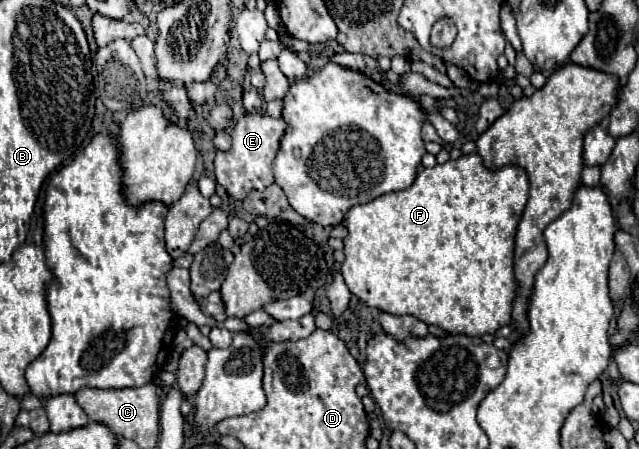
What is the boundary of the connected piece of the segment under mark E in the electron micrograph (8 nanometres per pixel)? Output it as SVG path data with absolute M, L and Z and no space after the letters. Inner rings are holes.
M244 114L236 120L232 128L232 148L228 152L216 152L214 158L214 172L220 186L226 188L226 192L234 200L244 200L250 190L266 190L270 184L274 184L272 178L272 158L276 156L280 134L284 134L284 120L282 118L270 118L268 114Z

